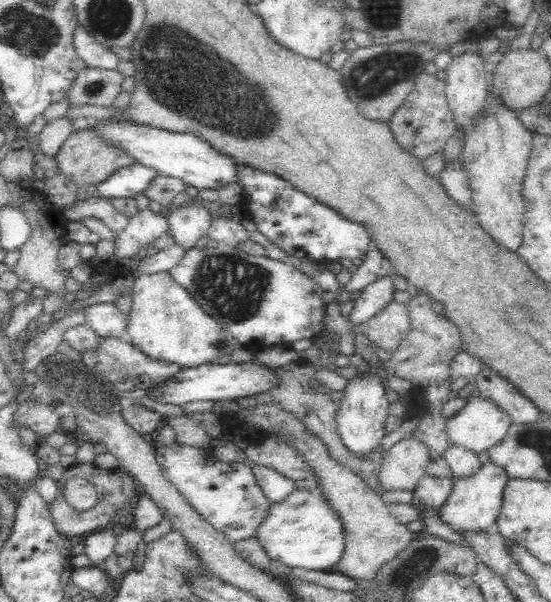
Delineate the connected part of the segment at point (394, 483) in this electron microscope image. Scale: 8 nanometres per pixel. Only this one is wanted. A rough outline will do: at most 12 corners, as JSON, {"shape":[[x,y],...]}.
{"shape":[[405,436],[382,458],[381,490],[413,491],[429,449]]}

